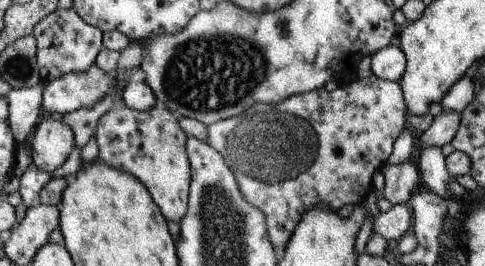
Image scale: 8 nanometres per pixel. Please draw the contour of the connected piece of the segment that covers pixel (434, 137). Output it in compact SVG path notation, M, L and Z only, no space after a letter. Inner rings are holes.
M442 110L440 115L433 117L433 122L422 132L416 151L420 151L424 146L440 146L451 143L457 134L460 122L460 112Z

